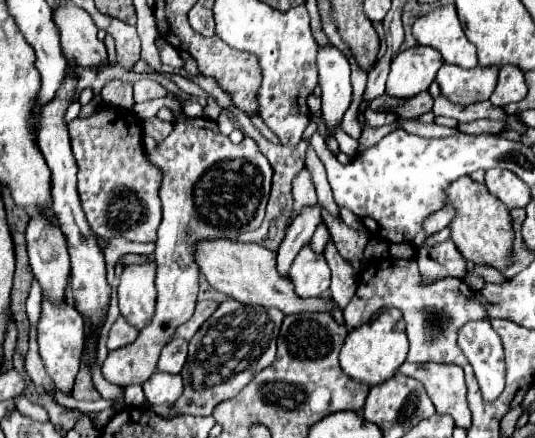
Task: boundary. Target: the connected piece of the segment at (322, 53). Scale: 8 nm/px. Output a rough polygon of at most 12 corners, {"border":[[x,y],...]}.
{"border":[[331,44],[319,50],[321,114],[329,136],[351,104],[351,68]]}

